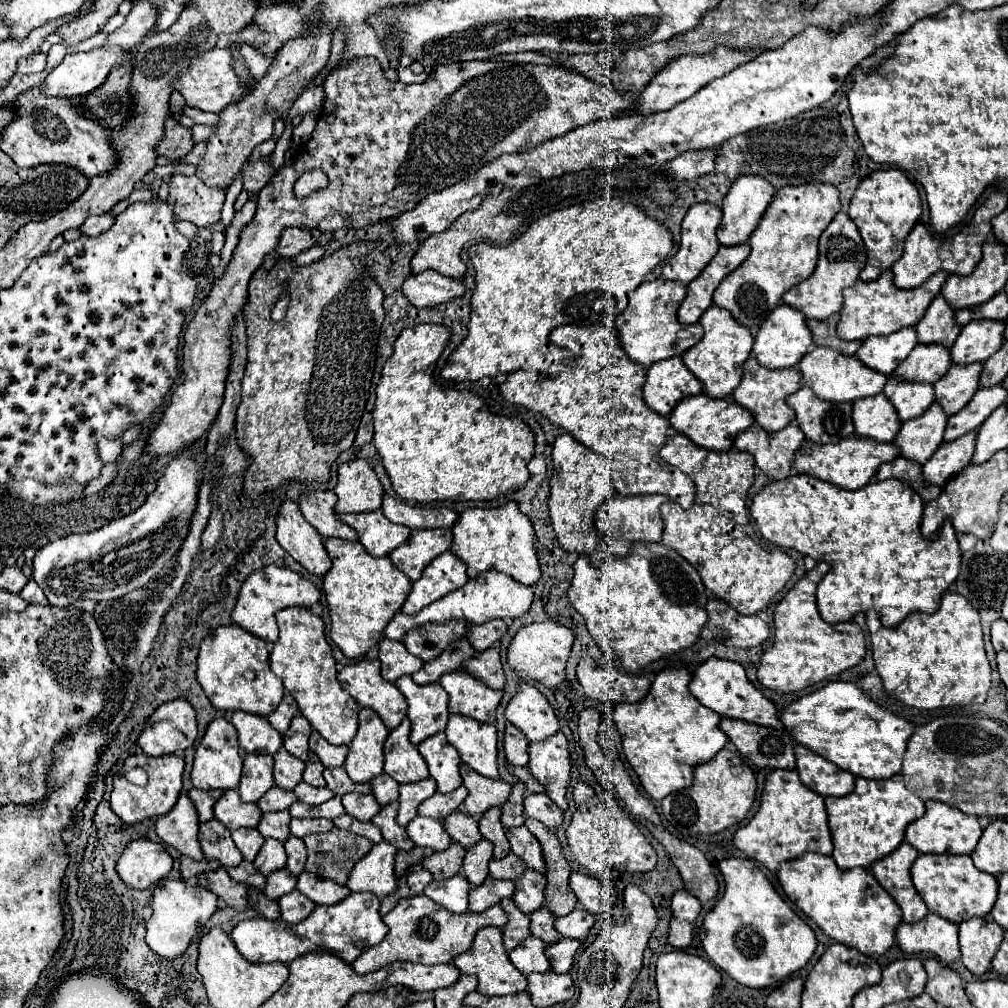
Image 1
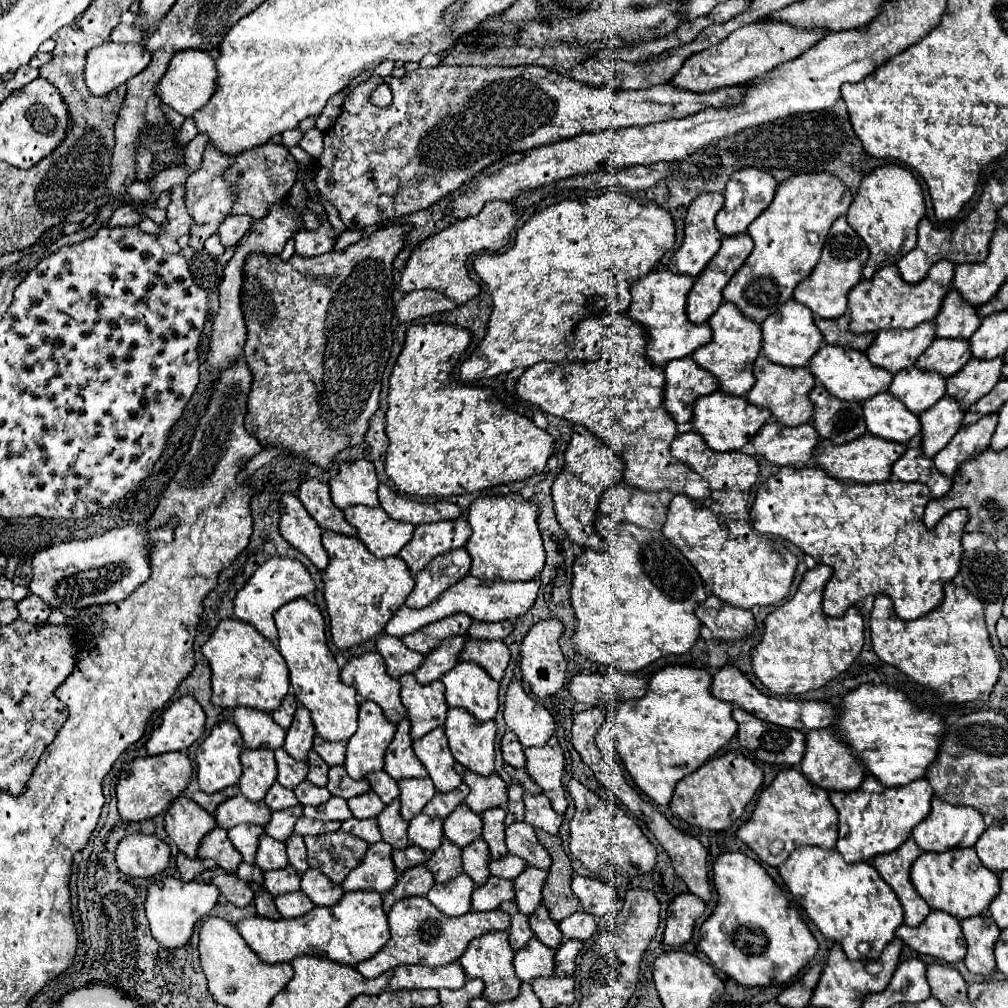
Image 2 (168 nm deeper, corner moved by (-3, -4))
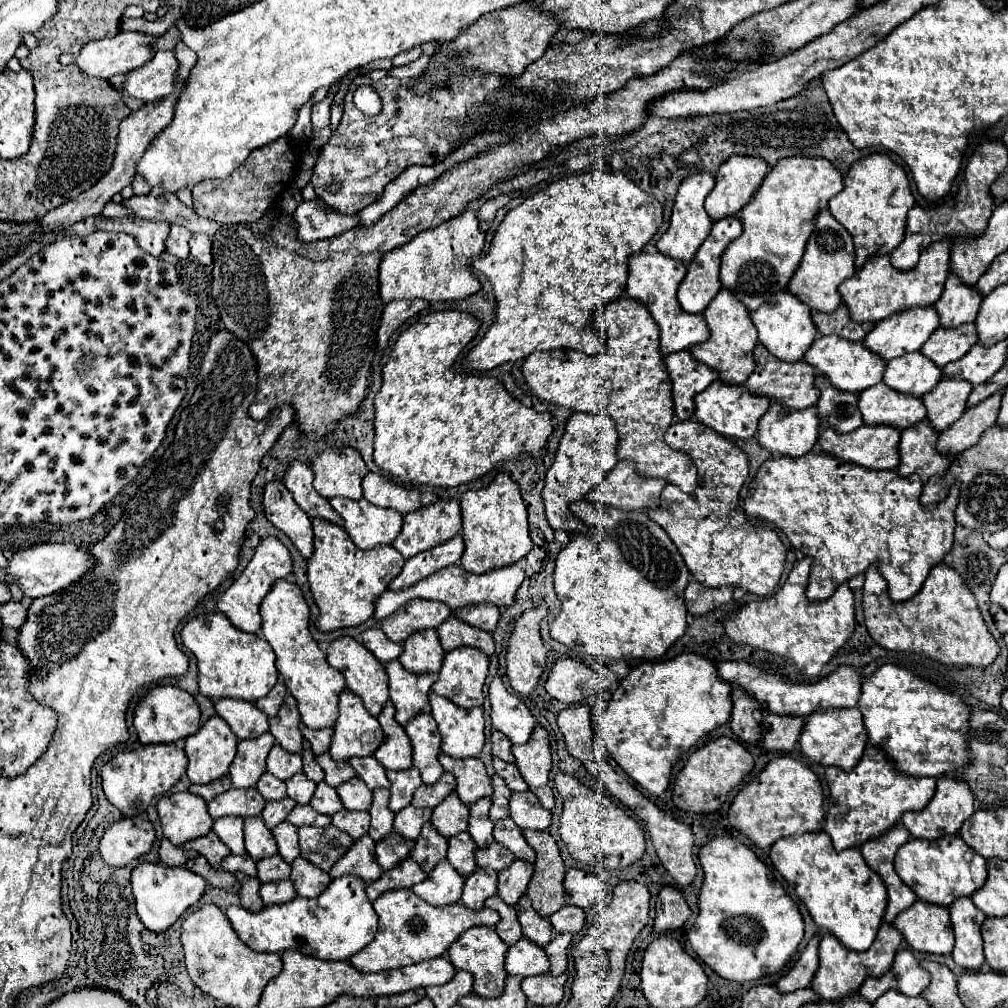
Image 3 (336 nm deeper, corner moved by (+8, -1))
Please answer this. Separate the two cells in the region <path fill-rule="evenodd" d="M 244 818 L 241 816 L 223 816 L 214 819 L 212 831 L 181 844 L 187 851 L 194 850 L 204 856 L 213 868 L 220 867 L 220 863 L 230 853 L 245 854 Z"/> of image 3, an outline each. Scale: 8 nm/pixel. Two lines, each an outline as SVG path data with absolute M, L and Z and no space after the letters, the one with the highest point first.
M223 816L214 819L212 831L230 848L231 853L240 855L246 853L243 827L244 818L241 816Z
M213 831L208 832L205 836L200 836L200 838L188 840L181 846L187 851L194 850L204 856L213 868L220 867L222 860L231 853L230 848Z

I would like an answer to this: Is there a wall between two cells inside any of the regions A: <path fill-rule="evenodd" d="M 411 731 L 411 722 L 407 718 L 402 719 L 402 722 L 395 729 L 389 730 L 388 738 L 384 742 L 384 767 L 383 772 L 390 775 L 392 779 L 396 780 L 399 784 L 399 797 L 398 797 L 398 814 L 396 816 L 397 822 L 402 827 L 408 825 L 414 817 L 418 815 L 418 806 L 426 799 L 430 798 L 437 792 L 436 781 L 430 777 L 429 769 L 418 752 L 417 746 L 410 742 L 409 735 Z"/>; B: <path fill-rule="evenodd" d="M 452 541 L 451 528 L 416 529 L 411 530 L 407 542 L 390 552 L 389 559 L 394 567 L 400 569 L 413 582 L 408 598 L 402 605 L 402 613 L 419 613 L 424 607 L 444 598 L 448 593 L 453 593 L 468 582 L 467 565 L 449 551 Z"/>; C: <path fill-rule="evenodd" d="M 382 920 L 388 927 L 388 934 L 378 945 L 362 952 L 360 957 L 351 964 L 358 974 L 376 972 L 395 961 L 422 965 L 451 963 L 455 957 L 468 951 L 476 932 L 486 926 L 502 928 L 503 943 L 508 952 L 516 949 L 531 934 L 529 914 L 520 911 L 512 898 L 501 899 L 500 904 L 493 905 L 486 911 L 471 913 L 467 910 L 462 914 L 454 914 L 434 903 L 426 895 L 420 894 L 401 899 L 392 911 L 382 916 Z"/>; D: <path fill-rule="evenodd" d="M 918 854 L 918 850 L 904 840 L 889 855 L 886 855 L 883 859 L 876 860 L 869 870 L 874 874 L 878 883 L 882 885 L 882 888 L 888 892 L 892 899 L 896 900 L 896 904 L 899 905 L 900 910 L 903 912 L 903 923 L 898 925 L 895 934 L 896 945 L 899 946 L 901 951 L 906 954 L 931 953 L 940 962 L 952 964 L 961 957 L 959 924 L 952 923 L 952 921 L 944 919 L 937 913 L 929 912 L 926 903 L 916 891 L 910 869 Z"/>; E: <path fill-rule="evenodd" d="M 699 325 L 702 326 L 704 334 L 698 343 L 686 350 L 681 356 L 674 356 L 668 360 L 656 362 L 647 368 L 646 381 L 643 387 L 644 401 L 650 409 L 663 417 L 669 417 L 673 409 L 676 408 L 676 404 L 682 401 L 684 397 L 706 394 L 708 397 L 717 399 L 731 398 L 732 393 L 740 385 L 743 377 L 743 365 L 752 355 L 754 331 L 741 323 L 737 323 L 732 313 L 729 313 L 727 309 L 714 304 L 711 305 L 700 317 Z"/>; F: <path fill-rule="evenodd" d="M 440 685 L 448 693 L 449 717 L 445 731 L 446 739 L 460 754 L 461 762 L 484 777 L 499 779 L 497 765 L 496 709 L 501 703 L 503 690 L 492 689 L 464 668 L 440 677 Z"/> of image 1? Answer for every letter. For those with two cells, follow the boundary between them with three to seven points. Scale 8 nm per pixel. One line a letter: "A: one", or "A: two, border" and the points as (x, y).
A: two, border (429, 777), (414, 781), (399, 784)
B: two, border (448, 551), (446, 550), (438, 554), (413, 582)
C: two, border (499, 904), (507, 916), (507, 921), (502, 928)
D: two, border (928, 911), (920, 920), (903, 922)
E: two, border (681, 356), (680, 358), (685, 366), (702, 384), (703, 393)
F: two, border (449, 714), (451, 712), (458, 712), (493, 724)

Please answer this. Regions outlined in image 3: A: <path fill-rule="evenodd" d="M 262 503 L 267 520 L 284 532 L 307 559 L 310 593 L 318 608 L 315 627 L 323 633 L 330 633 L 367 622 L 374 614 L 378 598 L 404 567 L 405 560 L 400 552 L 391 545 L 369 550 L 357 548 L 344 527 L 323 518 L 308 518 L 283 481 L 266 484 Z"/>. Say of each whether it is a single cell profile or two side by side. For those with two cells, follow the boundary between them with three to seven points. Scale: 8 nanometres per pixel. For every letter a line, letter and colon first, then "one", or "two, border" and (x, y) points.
A: two, border (311, 519), (313, 551), (307, 559)

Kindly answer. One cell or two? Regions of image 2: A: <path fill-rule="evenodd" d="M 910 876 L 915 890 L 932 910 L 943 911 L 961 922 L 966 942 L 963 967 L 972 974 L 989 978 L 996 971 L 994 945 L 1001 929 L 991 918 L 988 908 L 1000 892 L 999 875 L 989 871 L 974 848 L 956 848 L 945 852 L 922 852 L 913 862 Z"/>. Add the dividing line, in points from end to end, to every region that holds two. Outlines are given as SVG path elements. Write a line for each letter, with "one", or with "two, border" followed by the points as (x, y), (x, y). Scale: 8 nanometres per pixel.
A: two, border (987, 912), (969, 916), (960, 921)

